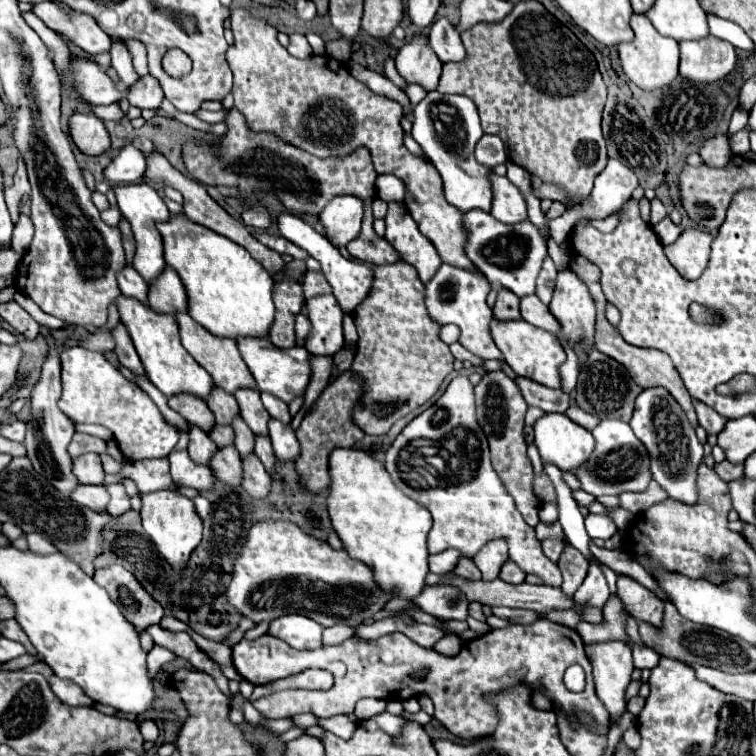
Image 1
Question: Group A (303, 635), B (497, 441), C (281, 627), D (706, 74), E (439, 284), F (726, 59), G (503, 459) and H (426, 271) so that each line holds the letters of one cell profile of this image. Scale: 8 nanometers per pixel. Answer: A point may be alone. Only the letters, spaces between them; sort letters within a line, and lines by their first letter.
A C
B G
D F
E
H

